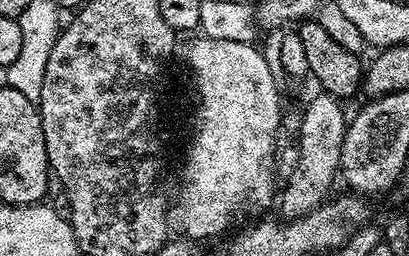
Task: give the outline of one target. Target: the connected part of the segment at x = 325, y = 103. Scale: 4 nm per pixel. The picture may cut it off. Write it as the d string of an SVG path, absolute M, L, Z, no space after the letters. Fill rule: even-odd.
M317 92L317 97L308 101L308 106L300 113L300 154L296 157L296 166L280 193L279 216L286 221L293 221L296 217L305 217L325 201L329 200L333 192L332 180L337 180L340 168L340 144L344 132L348 129L348 121L344 117L341 98L331 97L329 93Z

